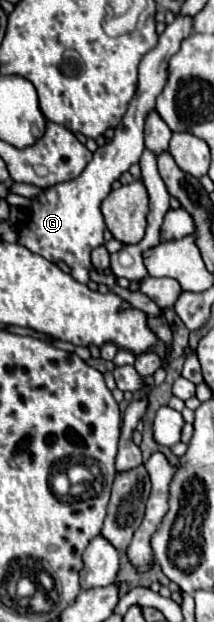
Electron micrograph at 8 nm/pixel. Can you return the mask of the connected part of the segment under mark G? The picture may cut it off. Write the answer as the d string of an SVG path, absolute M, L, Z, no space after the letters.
M176 16L172 24L166 26L166 30L160 34L158 44L140 60L138 66L138 90L134 98L128 104L128 110L122 118L122 122L114 130L114 138L100 146L94 152L94 158L90 164L82 170L82 174L74 180L50 186L42 196L32 198L34 206L30 210L30 218L24 222L24 228L18 230L18 242L26 246L30 252L44 256L50 262L62 260L70 266L72 276L80 284L88 284L88 272L92 270L90 264L90 252L92 248L104 244L104 218L100 212L102 200L108 196L112 182L120 178L122 172L126 172L132 164L136 164L144 152L144 120L148 112L154 110L156 96L162 92L166 78L168 78L168 60L178 52L184 38L188 38L192 32L192 18L190 16Z

